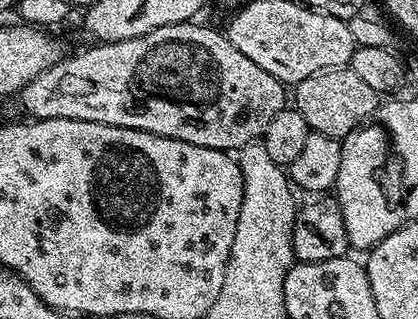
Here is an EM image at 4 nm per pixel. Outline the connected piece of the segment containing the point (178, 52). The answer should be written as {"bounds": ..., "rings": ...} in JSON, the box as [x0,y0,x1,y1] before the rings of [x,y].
{"bounds":[18,20,286,152],"rings":[[[189,20],[178,24],[170,24],[149,34],[143,34],[140,38],[92,44],[89,50],[80,50],[77,54],[69,53],[58,64],[46,68],[46,72],[34,76],[34,80],[30,80],[30,84],[26,84],[26,88],[20,90],[18,95],[20,106],[28,113],[25,115],[32,120],[65,118],[66,120],[97,122],[107,126],[125,126],[131,130],[150,132],[163,138],[182,140],[186,144],[198,144],[202,148],[214,148],[225,152],[239,151],[240,147],[246,143],[263,139],[266,124],[270,124],[270,120],[274,120],[274,116],[278,116],[278,112],[285,109],[284,90],[286,90],[286,86],[285,83],[279,82],[274,76],[270,76],[270,72],[266,72],[266,68],[258,68],[258,64],[254,64],[254,60],[250,60],[250,56],[242,56],[242,52],[238,52],[238,48],[234,48],[234,44],[230,44],[227,33],[220,31],[219,34],[218,31],[211,30],[208,26],[199,26],[198,23],[199,21]]]}

